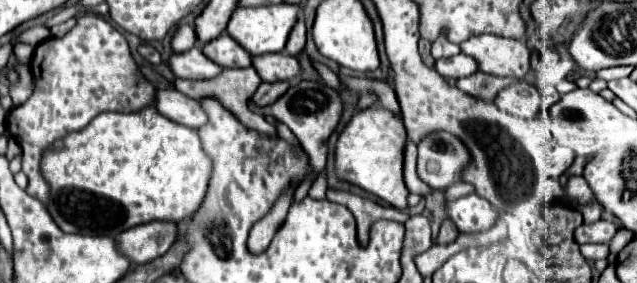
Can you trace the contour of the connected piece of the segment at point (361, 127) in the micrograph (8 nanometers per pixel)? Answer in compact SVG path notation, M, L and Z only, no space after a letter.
M365 108L357 112L351 122L345 126L337 140L337 174L361 186L363 190L379 196L381 200L389 202L391 206L405 210L409 190L403 182L403 152L407 142L407 132L401 122L401 114L393 114L385 108Z

